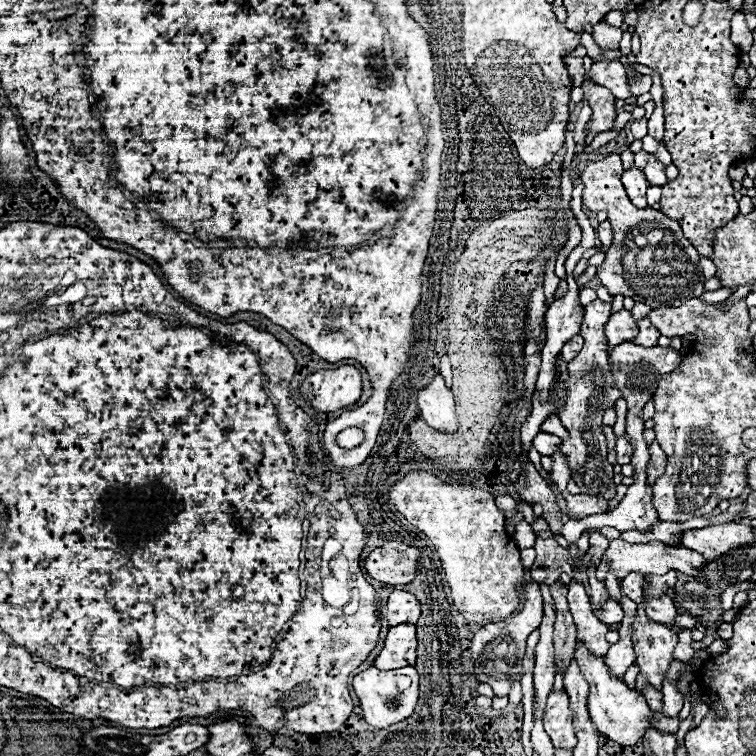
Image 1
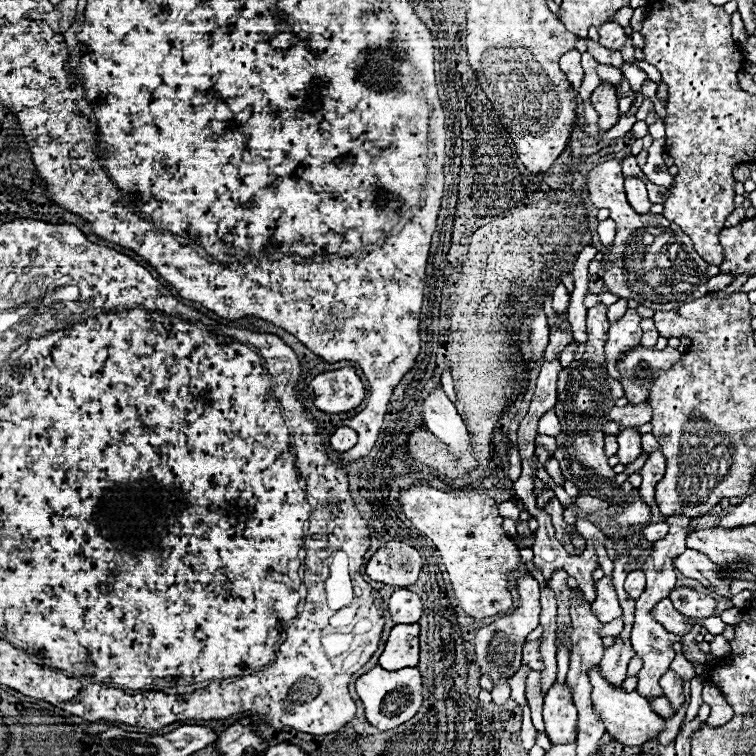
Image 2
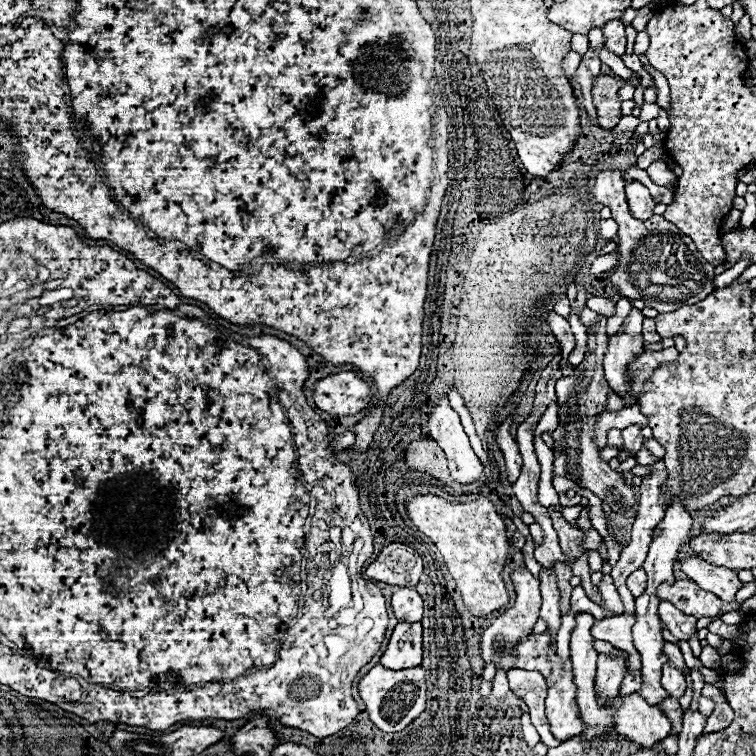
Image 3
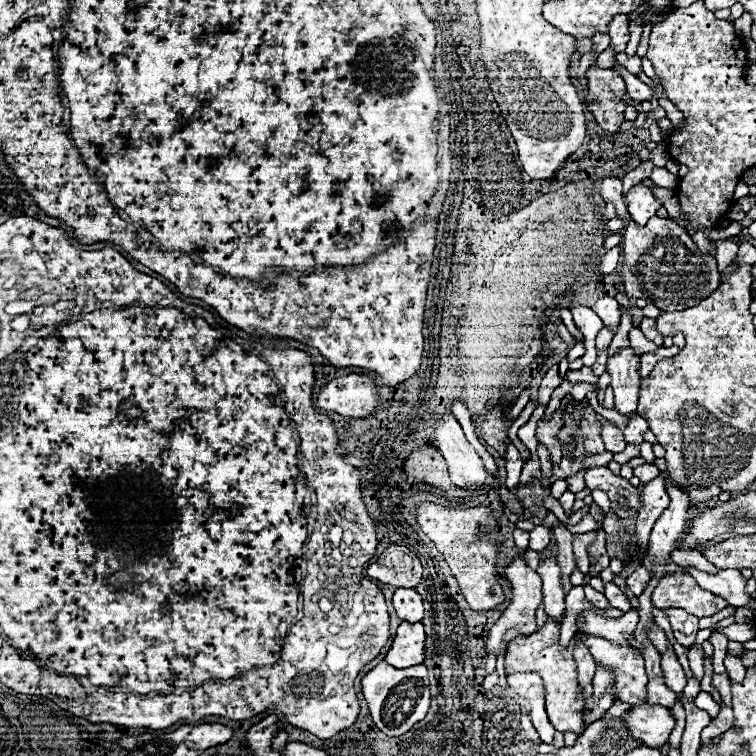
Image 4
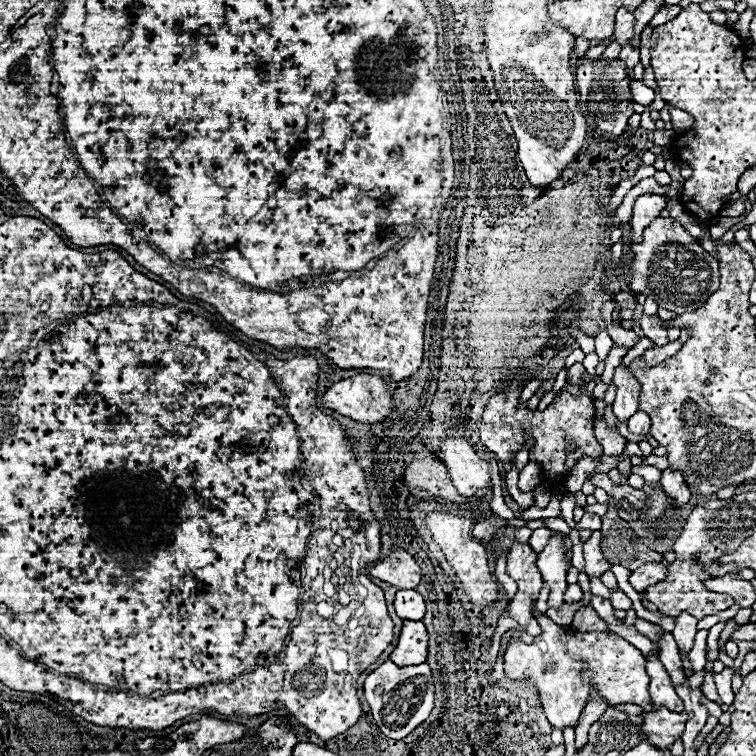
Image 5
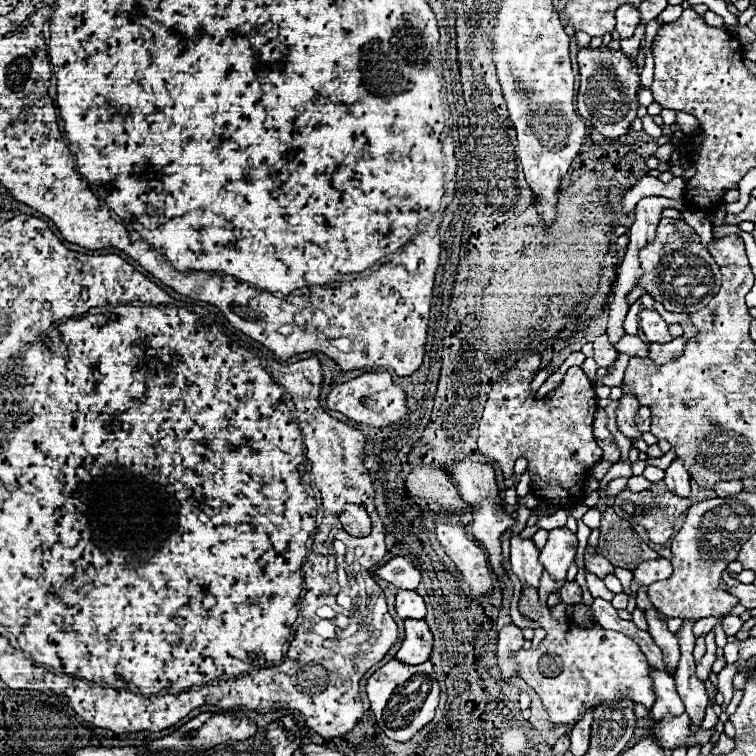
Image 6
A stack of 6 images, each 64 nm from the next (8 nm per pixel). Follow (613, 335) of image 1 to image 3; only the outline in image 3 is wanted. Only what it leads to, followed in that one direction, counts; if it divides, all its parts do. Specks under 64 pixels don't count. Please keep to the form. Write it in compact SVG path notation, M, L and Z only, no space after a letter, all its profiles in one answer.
M632 308L630 316L624 320L626 332L614 334L608 342L608 352L604 356L604 372L606 380L618 394L618 398L624 400L624 406L634 406L636 398L632 396L632 378L628 374L628 364L644 352L642 348L642 320L644 316L640 310Z

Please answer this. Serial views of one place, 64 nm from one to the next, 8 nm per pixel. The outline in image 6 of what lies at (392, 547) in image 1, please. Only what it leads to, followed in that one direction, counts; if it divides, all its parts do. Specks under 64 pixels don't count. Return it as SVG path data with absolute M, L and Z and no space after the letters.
M402 556L390 560L382 568L376 570L376 576L382 580L394 584L396 588L418 588L420 584L420 572Z

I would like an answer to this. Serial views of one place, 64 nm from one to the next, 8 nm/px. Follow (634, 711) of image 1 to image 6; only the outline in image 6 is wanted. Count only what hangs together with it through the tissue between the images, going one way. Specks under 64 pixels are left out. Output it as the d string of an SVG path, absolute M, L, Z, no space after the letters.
M680 714L680 716L664 716L662 722L656 722L652 726L652 734L656 736L658 744L662 748L668 748L668 750L676 750L680 746L684 748L690 748L694 744L708 744L708 740L712 738L714 734L714 728L712 730L696 730L692 732L690 730L690 718L688 714Z

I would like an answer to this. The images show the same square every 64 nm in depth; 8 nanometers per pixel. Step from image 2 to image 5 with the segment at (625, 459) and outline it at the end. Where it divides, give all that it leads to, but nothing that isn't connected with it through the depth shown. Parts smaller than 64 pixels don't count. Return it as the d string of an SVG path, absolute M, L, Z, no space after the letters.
M638 410L638 412L628 420L628 430L630 430L632 434L648 434L648 430L650 430L650 418L648 418L648 414L642 412L642 410Z

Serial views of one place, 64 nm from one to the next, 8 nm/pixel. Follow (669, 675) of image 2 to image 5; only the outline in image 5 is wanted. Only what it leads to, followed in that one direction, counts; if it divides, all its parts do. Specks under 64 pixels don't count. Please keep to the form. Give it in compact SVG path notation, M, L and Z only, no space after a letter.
M664 632L658 642L660 642L660 662L668 670L670 678L672 678L672 684L676 686L676 684L684 682L682 662L680 662L680 654L678 654L678 646L674 642L674 636L670 632Z

